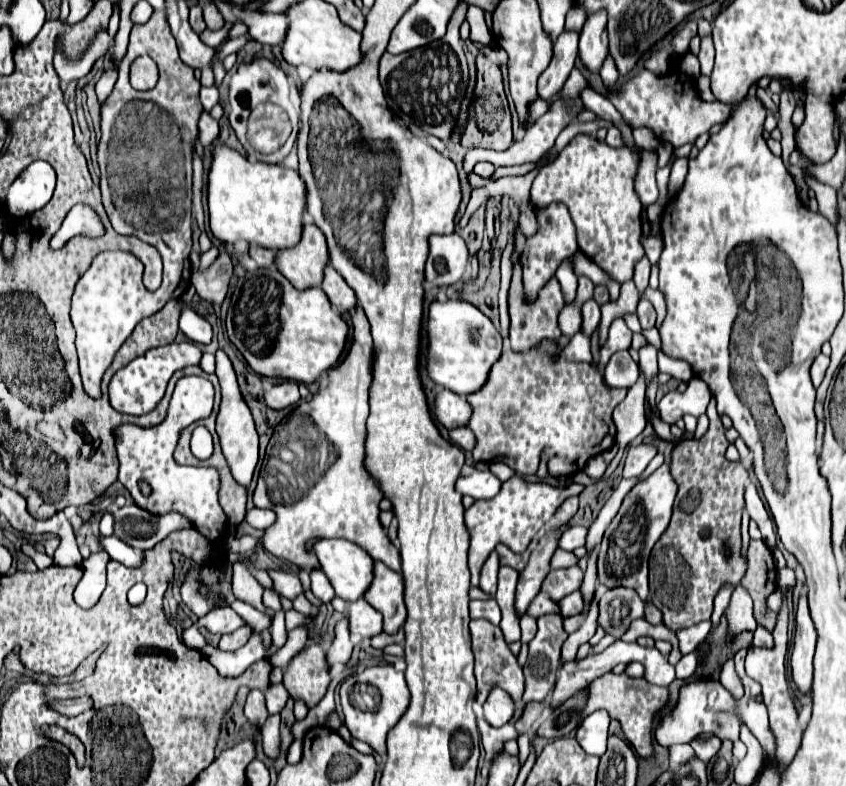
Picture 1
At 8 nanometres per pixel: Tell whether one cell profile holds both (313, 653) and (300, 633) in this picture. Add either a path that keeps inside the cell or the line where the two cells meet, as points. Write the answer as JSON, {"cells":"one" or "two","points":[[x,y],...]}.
{"cells":"two","points":[[284,669],[304,649],[309,640]]}

